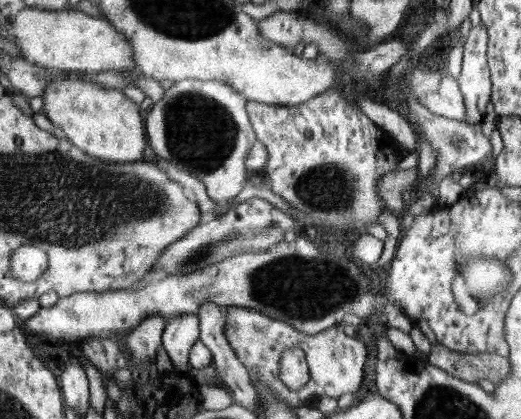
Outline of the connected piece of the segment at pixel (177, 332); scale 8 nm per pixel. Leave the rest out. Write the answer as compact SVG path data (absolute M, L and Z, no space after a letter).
M180 314L167 320L163 333L163 347L175 371L188 374L190 348L199 341L200 320L197 315Z

